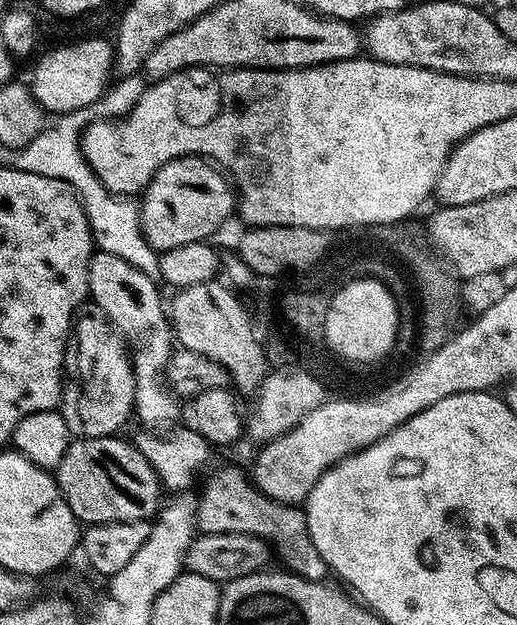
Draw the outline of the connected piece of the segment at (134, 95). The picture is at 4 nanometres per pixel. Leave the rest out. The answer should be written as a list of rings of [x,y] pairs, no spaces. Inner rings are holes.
[[[139,73],[117,77],[97,102],[91,102],[90,105],[69,114],[59,115],[53,121],[56,122],[53,126],[52,123],[45,125],[40,134],[34,136],[34,140],[24,146],[22,151],[24,162],[19,163],[18,169],[22,172],[35,172],[38,176],[57,178],[74,187],[88,217],[95,249],[110,252],[110,256],[122,256],[126,264],[134,264],[134,268],[146,272],[146,276],[156,280],[160,277],[160,254],[145,240],[143,234],[135,236],[134,230],[93,230],[94,224],[130,224],[134,214],[140,214],[140,207],[131,197],[111,194],[102,184],[102,180],[98,180],[80,148],[84,128],[89,122],[107,119],[108,110],[121,110],[120,112],[133,110],[145,89],[145,79]]]

